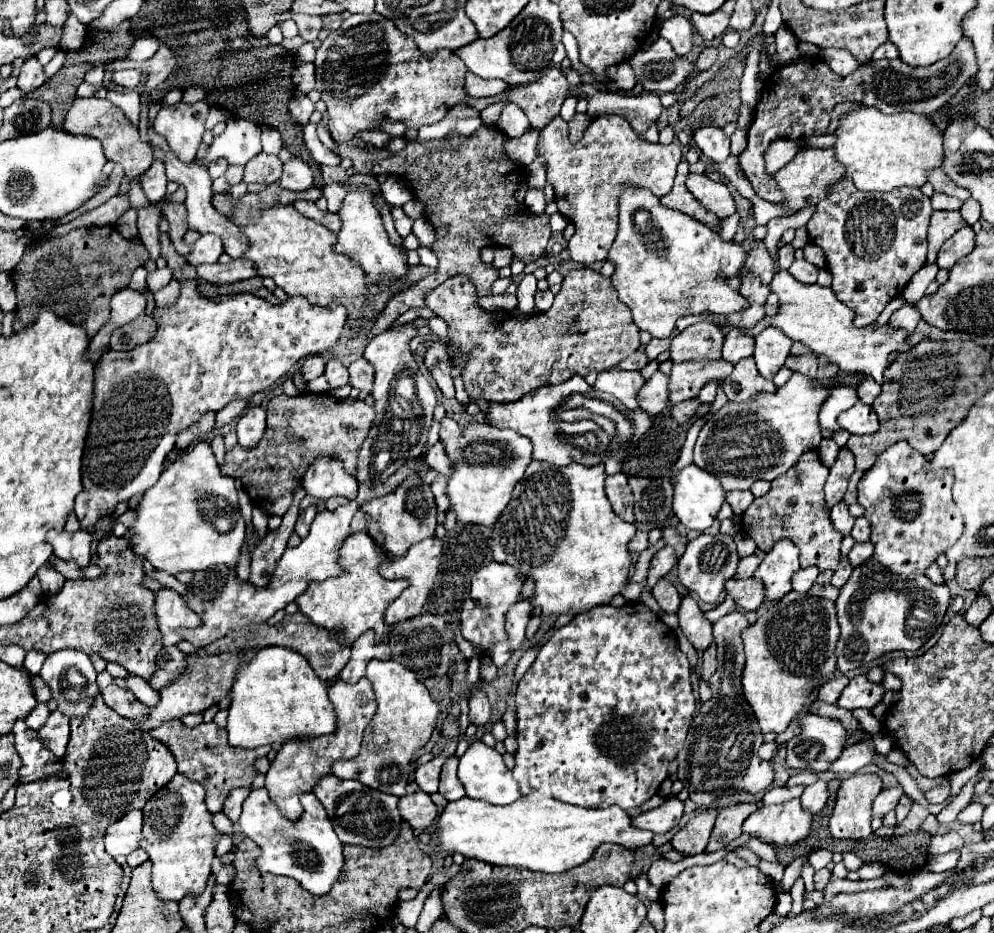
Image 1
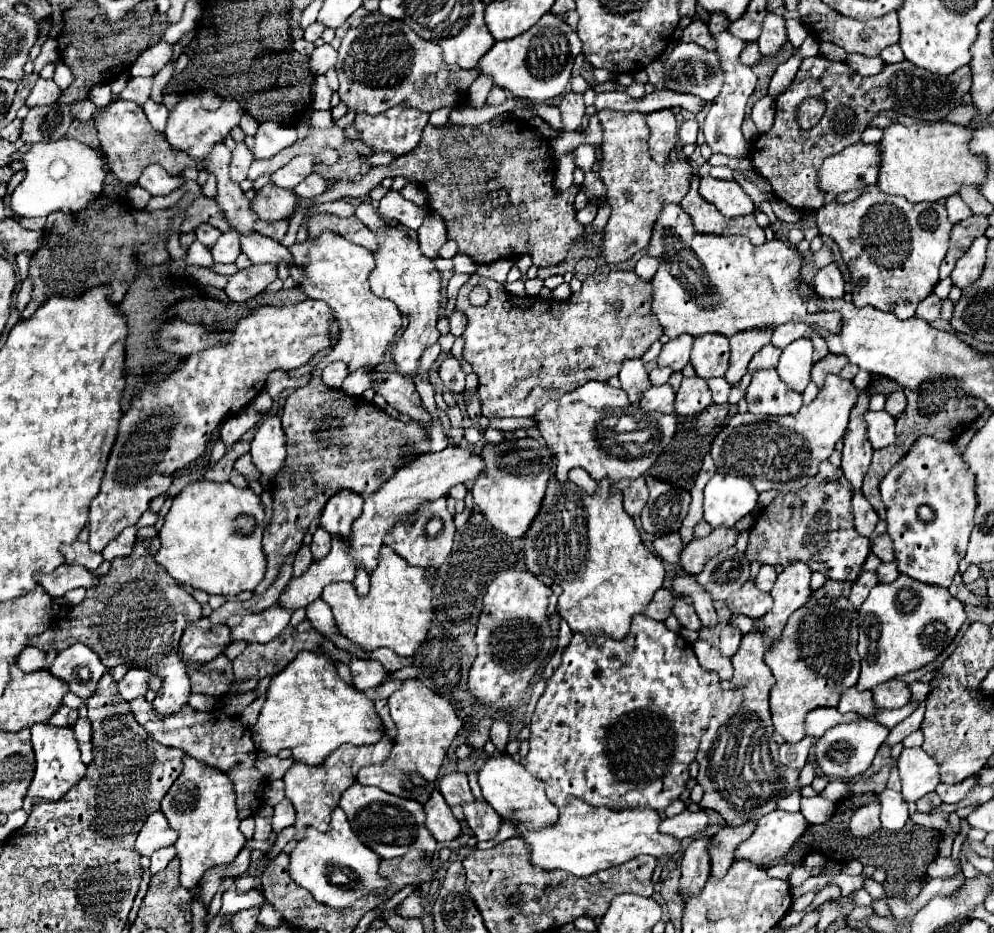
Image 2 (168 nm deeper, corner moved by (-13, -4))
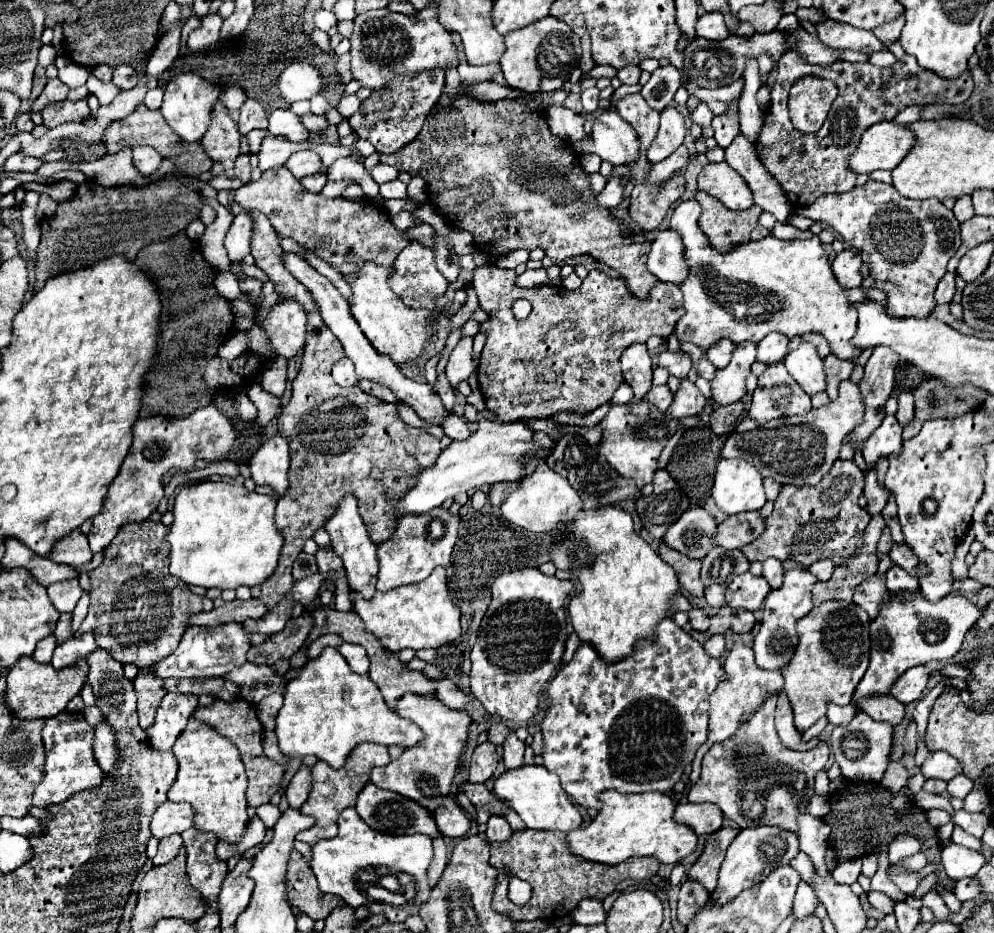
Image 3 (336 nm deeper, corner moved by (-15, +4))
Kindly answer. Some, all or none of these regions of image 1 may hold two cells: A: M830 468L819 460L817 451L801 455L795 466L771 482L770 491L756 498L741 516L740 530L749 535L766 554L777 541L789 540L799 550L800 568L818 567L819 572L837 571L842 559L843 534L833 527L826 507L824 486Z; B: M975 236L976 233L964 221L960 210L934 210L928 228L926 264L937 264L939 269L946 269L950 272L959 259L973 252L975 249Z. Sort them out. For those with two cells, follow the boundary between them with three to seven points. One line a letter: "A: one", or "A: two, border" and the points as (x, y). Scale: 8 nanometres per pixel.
A: one
B: two, border (967, 224), (959, 228), (940, 247), (935, 259), (936, 263)

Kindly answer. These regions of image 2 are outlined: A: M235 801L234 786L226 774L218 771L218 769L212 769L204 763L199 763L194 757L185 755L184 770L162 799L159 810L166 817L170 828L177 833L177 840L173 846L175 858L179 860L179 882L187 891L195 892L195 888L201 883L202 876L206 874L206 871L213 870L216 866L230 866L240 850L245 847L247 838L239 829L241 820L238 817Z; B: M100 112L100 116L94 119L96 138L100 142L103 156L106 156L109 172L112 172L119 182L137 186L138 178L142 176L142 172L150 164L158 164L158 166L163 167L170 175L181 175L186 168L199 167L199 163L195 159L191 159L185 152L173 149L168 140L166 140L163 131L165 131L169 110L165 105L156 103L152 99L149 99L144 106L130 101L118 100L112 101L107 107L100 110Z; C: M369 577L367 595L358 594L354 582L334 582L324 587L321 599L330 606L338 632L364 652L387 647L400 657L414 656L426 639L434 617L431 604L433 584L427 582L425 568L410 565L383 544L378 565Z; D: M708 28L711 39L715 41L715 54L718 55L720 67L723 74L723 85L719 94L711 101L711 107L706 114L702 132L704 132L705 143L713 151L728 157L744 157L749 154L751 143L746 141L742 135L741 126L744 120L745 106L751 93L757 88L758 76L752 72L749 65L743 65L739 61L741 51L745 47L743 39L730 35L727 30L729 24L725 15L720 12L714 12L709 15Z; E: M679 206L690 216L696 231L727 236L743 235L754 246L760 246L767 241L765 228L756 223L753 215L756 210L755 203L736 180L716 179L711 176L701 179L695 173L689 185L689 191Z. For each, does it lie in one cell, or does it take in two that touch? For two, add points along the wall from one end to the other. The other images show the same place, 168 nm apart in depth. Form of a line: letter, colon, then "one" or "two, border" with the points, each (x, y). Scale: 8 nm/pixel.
A: one
B: two, border (143, 106), (143, 113), (149, 123), (162, 134)
C: one
D: one
E: two, border (700, 178), (698, 183), (699, 194), (706, 198), (722, 214), (727, 217), (752, 214)

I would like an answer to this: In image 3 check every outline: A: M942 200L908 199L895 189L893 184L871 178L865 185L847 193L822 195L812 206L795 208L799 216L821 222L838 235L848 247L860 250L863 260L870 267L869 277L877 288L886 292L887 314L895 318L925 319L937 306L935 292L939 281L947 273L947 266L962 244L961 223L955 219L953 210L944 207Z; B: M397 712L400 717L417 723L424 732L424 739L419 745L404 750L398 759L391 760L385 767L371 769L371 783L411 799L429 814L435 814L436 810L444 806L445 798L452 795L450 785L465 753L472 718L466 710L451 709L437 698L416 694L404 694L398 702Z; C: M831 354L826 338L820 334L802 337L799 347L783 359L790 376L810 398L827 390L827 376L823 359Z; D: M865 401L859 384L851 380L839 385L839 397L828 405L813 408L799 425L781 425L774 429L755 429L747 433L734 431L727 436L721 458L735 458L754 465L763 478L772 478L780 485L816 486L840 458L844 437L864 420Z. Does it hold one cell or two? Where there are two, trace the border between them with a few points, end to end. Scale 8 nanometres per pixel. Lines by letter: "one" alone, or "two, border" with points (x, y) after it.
A: one
B: one
C: two, border (802, 342), (806, 341), (812, 344), (822, 359)
D: one

